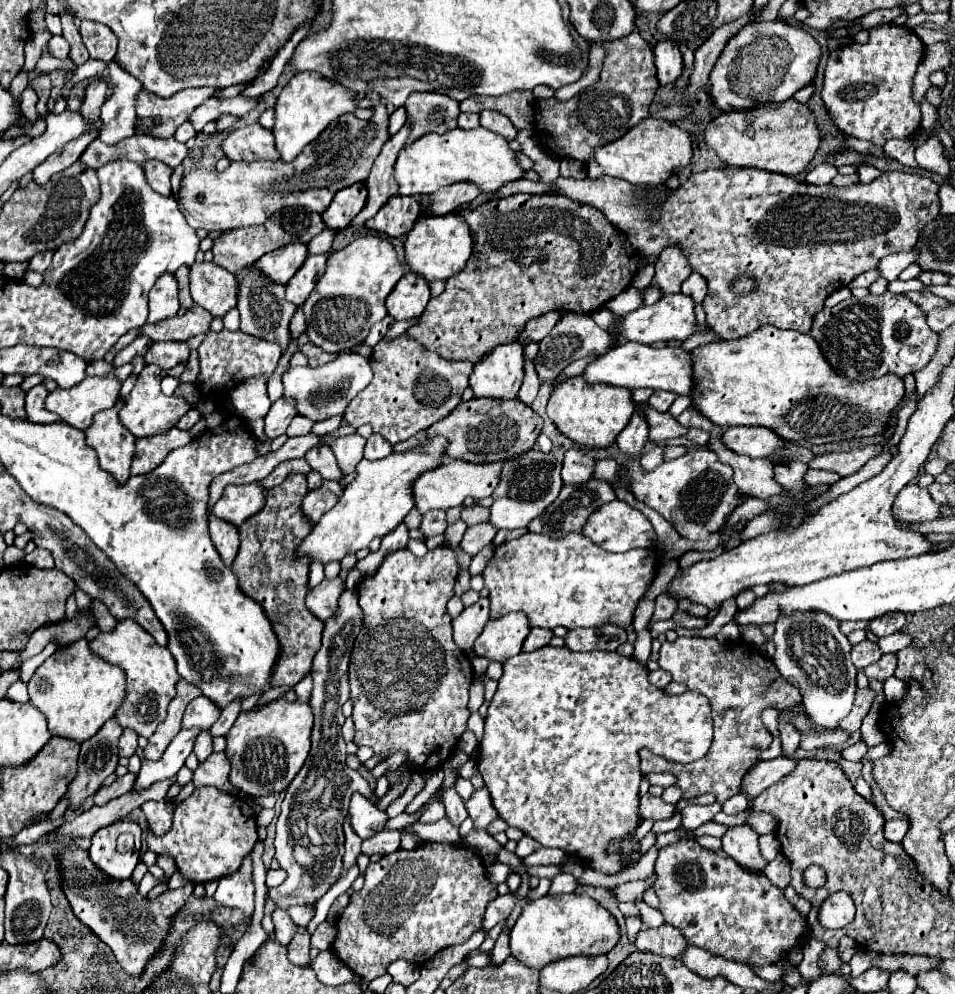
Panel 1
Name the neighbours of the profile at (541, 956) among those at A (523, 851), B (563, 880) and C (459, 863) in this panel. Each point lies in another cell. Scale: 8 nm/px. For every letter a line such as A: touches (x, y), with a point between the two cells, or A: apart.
A: apart
B: touches (562, 894)
C: apart

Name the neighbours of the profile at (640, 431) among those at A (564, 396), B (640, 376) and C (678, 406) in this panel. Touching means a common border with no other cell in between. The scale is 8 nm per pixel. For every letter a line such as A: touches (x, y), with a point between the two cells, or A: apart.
A: touches (626, 424)
B: apart
C: apart

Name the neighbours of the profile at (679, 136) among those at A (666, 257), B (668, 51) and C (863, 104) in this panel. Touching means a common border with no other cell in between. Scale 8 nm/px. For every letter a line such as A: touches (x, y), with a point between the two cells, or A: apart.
A: apart
B: apart
C: apart

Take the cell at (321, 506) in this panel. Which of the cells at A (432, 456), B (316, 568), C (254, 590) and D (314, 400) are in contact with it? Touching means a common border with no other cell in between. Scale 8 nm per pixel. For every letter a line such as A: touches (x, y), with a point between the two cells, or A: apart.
A: touches (326, 512)
B: apart
C: touches (302, 509)
D: apart

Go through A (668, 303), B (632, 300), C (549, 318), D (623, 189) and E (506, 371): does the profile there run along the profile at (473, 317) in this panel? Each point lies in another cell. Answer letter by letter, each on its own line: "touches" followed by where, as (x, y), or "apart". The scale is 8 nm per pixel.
A: touches (596, 309)
B: touches (617, 294)
C: touches (534, 318)
D: touches (605, 218)
E: touches (494, 348)

